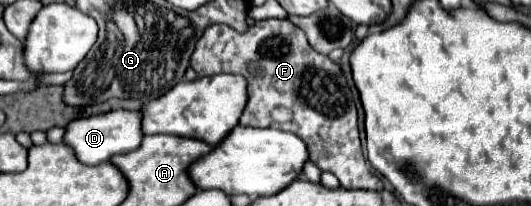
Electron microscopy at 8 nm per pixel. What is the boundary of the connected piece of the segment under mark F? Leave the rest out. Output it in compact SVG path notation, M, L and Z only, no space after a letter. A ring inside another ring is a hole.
M258 20L244 34L238 34L224 24L214 24L196 42L190 66L198 76L224 72L246 78L248 104L240 118L242 126L278 128L298 134L308 146L310 160L320 170L332 172L340 180L342 188L382 190L382 180L370 172L362 156L360 132L356 124L358 110L342 68L328 56L312 50L304 32L290 20ZM250 60L264 68L260 78L254 78L248 72L246 64ZM284 110L288 110L290 116L284 114Z

